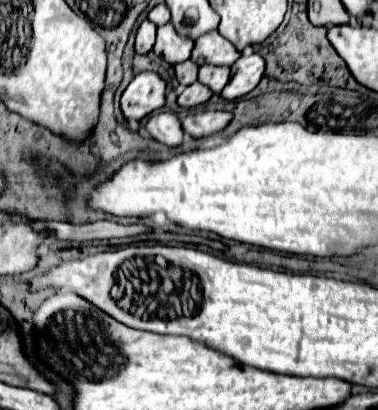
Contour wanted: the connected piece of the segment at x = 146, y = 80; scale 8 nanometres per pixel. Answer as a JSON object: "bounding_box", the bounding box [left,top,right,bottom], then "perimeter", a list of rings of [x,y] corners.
{"bounding_box":[122,72,166,122],"perimeter":[[[140,72],[122,94],[124,120],[140,122],[144,116],[164,106],[166,82],[154,72]]]}

